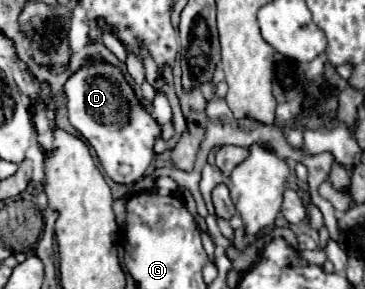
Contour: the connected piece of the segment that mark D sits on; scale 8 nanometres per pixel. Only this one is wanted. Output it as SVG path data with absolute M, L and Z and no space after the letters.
M91 63L79 69L65 85L67 117L81 137L95 149L103 171L115 181L131 185L145 177L153 157L151 149L161 133L155 119L137 103L131 85L113 65Z

